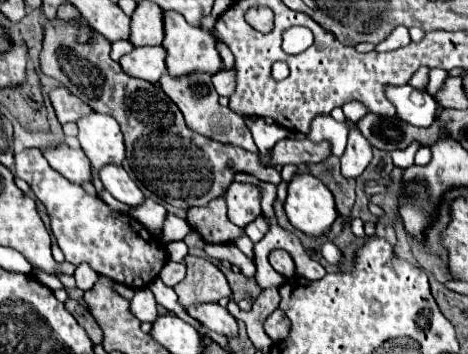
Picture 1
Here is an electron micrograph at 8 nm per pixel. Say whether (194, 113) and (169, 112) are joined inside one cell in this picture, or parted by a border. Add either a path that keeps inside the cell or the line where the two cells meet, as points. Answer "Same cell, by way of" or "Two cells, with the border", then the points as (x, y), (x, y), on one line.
Two cells, with the border (160, 87), (165, 92), (165, 95), (179, 107), (189, 129), (198, 131), (201, 135), (213, 139), (213, 141), (236, 145), (257, 154)

